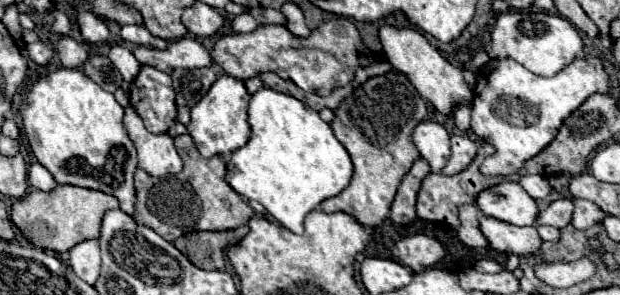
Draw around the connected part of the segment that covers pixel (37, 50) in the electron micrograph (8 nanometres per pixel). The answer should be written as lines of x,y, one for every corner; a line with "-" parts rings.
42,41
26,45
26,51
28,51
28,57
38,65
46,65
52,59
52,49
48,49

